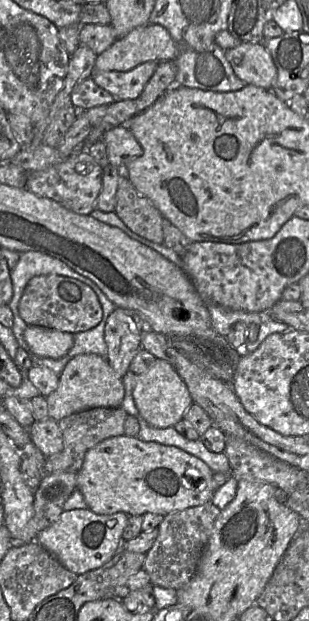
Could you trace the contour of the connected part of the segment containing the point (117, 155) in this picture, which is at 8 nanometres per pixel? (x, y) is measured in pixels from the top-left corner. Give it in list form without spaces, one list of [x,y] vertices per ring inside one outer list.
[[[128,125],[115,126],[103,136],[109,164],[124,168],[134,158],[143,154],[143,149],[130,131]]]

